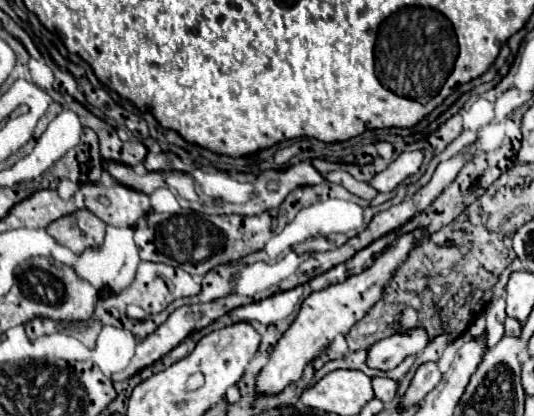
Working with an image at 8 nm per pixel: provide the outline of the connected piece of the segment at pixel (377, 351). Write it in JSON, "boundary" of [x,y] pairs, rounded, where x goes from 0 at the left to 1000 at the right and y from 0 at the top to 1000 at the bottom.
{"boundary":[[[766,788],[758,798],[743,798],[728,813],[702,822],[687,851],[687,880],[710,889],[732,889],[751,875],[766,851],[781,851],[796,841],[803,827],[803,803],[796,788]]]}

